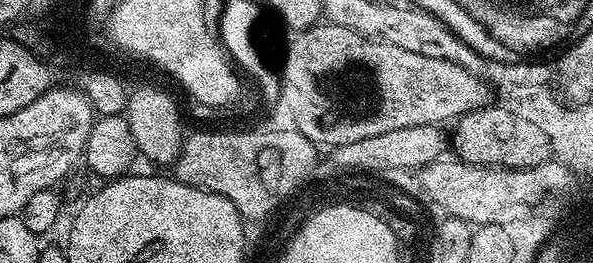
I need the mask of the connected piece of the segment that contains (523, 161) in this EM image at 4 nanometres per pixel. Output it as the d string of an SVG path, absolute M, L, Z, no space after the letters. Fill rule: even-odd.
M498 103L486 105L484 109L469 111L454 122L455 134L449 141L455 144L454 156L465 165L482 165L497 169L532 169L544 165L552 153L552 141L535 129L535 123L521 119L514 109L502 109Z

